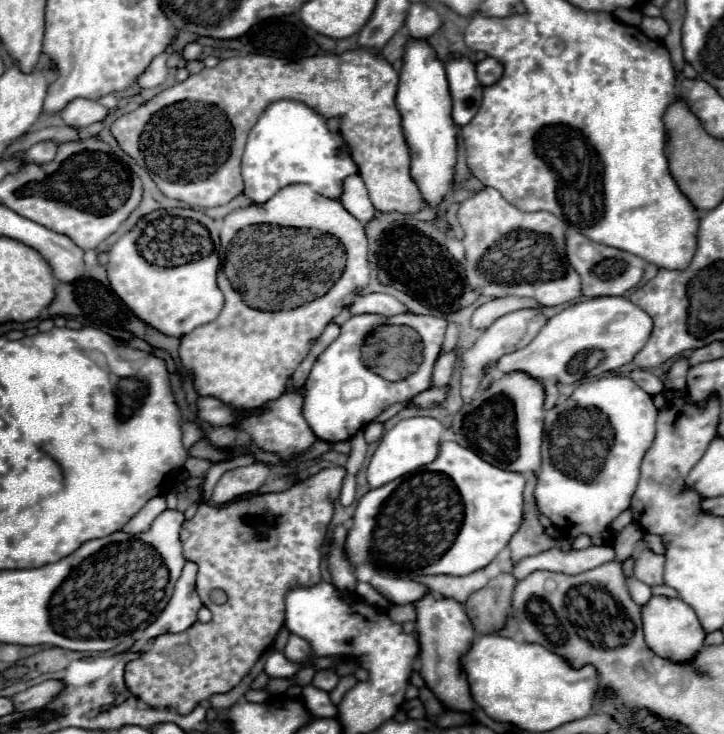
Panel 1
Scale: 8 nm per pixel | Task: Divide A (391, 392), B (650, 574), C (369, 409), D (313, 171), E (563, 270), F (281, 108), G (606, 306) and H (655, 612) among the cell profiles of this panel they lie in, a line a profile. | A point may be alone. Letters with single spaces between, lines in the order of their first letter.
A C
B
D F
E
G
H

